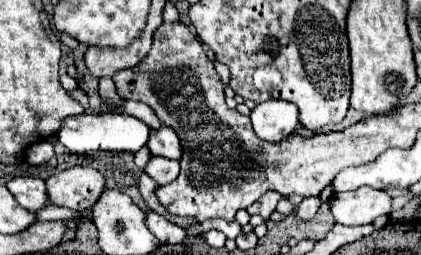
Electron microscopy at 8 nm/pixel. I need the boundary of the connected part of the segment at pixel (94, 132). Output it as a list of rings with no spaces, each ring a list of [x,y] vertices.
[[[81,113],[65,119],[59,131],[59,143],[63,143],[71,153],[83,155],[83,153],[93,153],[93,151],[139,151],[151,135],[151,129],[129,115],[119,115],[119,113]]]

